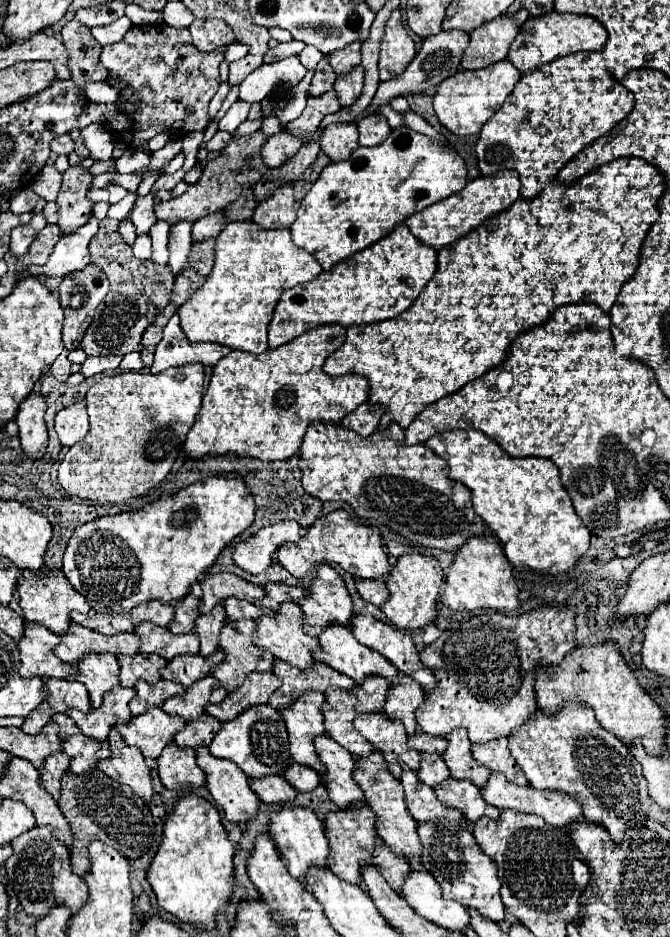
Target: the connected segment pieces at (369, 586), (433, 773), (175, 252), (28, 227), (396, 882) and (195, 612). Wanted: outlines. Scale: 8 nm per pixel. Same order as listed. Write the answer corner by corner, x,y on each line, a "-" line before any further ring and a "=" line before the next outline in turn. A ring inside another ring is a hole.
357,580
357,592
365,602
371,602
375,606
381,606
389,596
383,580
=
425,752
421,754
421,768
417,770
417,776
423,784
427,784
429,788
435,788
437,784
449,778
449,768
445,766
441,756
=
179,222
171,228
171,238
169,238
169,266
173,276
179,276
181,270
185,268
189,254
191,254
191,222
=
41,214
33,216
33,220
29,224
21,224
17,228
13,228
11,232
11,244
9,244
9,252
17,258
25,256
29,252
31,242
35,240
35,236
39,234
39,230
45,226
45,218
=
377,840
377,846
375,846
375,858
373,858
377,870
383,874
383,878
389,882
389,886
401,894
401,886
403,886
403,880
407,878
407,874
411,872
411,866
407,860
395,856
385,844
383,840
=
185,596
175,606
175,620
169,624
173,634
189,634
195,628
195,620
199,618
199,602
195,596

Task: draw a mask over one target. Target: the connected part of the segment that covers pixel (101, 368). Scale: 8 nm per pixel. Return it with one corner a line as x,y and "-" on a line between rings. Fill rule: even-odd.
99,356
99,358
87,358
81,364
79,374
83,374
85,378
91,378
95,374
103,374
107,370
115,370
121,362
121,356

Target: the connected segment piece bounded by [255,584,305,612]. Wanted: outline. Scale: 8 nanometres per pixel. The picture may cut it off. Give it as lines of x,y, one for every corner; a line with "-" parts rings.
267,584
265,598
255,602
255,606
277,612
283,602
299,602
299,600
303,600
303,596
305,596
305,590
301,590
301,588
291,588
285,584

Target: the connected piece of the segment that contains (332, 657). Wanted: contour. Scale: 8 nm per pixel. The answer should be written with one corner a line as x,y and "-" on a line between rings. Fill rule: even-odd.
333,624
329,628
323,630
323,634
319,636
319,644
321,644
321,650
315,650
315,660
317,662
323,662
327,666
331,666
333,670
353,678
357,684
361,684
367,676
381,676
385,678
391,686
395,686
399,682
399,670
385,658
381,656
379,652
363,646
361,642
355,640
353,632
347,628
347,626
339,626
339,624

